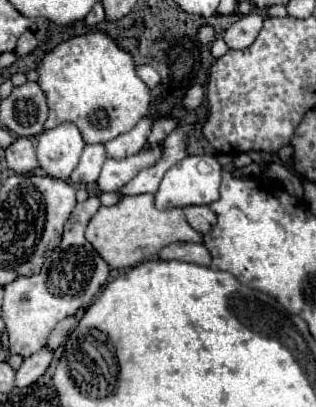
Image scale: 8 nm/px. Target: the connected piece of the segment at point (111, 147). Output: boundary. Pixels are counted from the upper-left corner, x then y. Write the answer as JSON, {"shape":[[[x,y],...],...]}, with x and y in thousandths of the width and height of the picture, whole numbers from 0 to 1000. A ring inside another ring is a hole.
{"shape":[[[459,285],[453,295],[440,295],[427,305],[427,314],[415,314],[408,324],[377,329],[370,339],[345,344],[332,354],[339,383],[345,388],[396,388],[396,383],[415,383],[415,378],[440,373],[459,359],[465,334],[478,329],[478,305],[484,305],[484,295]]]}

